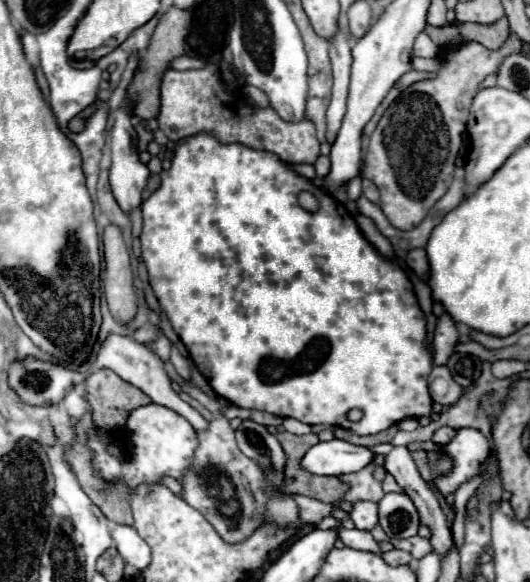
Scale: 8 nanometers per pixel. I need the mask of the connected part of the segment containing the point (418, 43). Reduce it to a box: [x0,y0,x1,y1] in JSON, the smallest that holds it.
[413,32,437,58]

